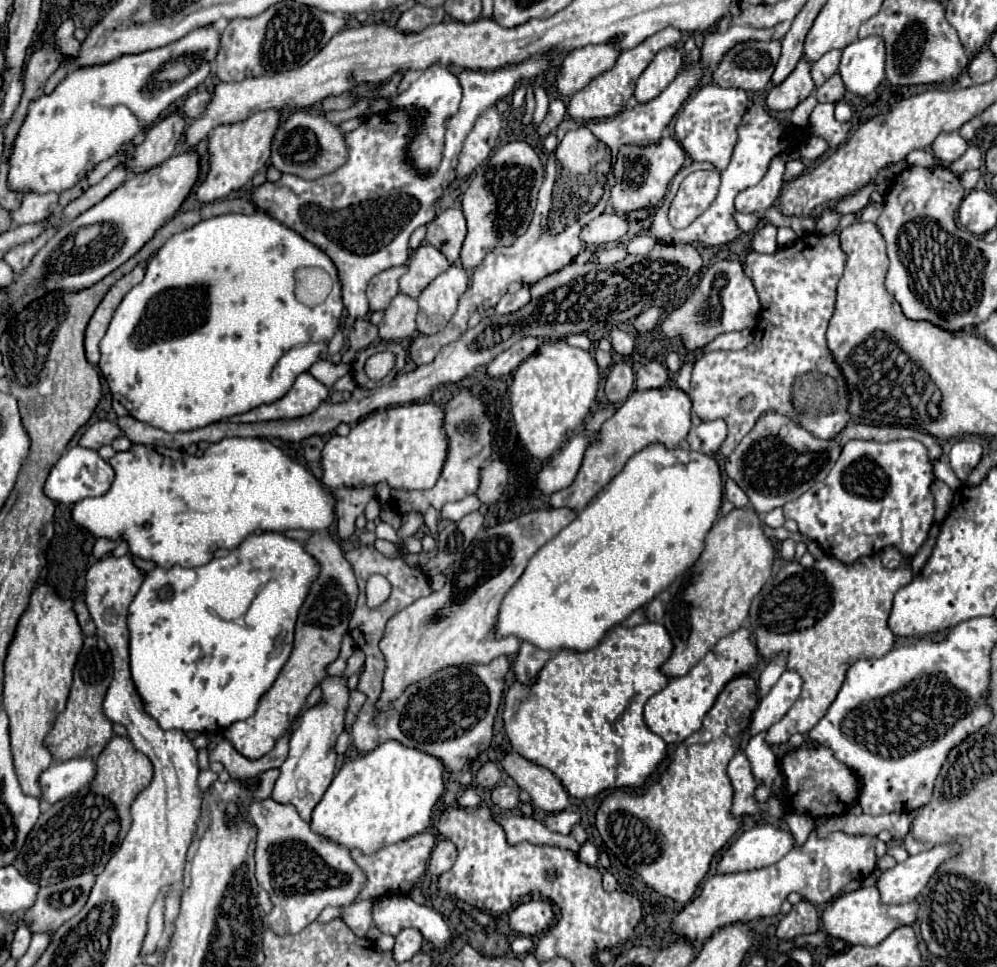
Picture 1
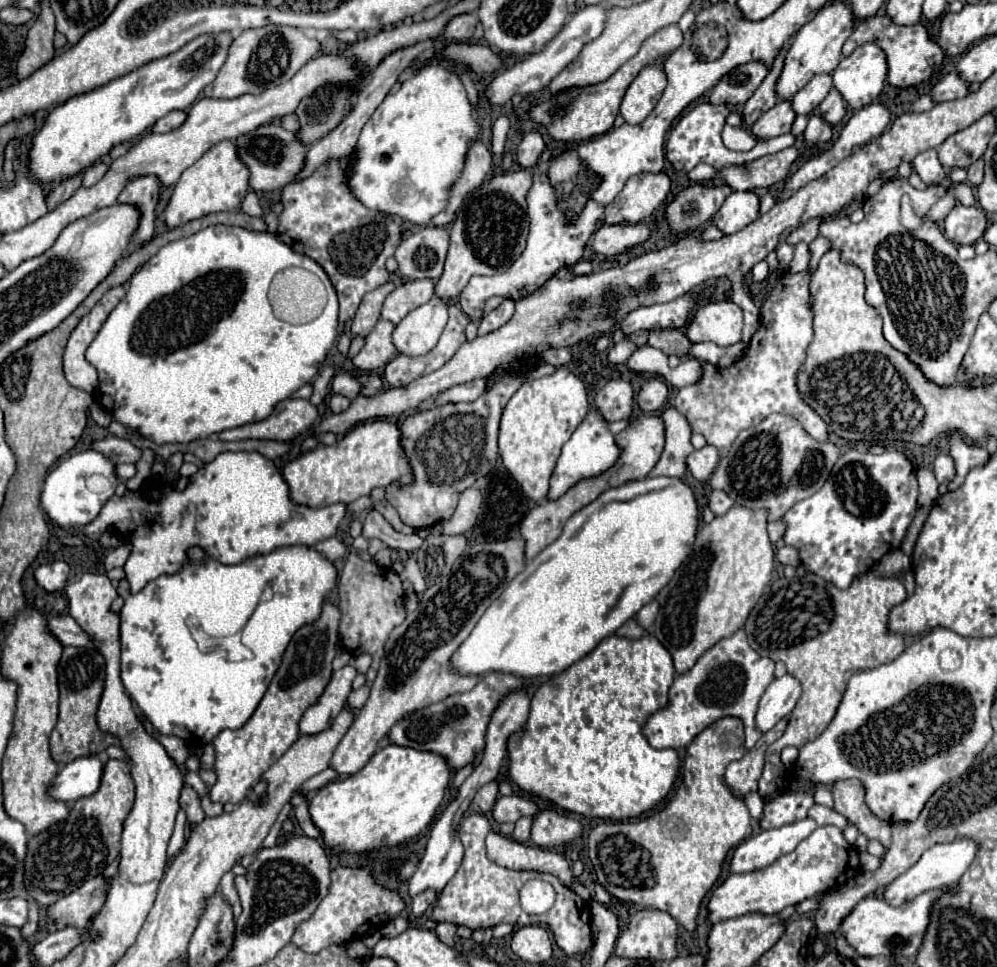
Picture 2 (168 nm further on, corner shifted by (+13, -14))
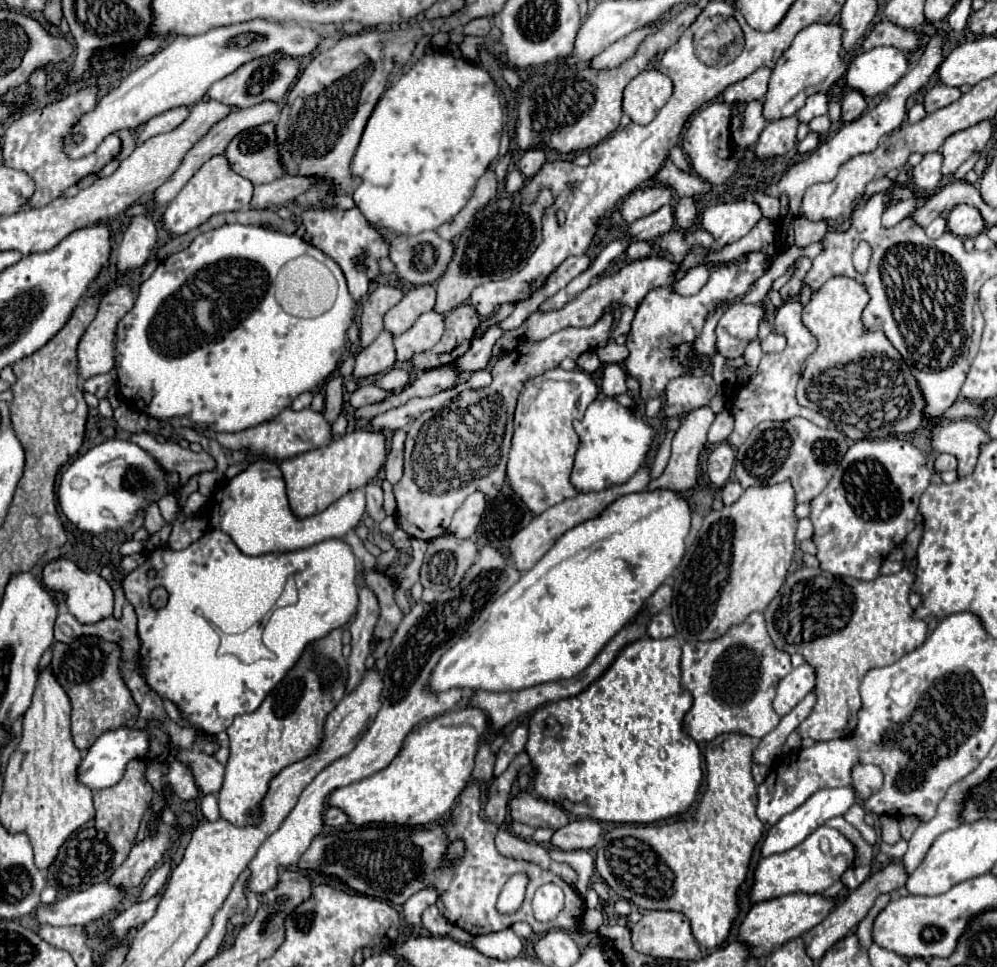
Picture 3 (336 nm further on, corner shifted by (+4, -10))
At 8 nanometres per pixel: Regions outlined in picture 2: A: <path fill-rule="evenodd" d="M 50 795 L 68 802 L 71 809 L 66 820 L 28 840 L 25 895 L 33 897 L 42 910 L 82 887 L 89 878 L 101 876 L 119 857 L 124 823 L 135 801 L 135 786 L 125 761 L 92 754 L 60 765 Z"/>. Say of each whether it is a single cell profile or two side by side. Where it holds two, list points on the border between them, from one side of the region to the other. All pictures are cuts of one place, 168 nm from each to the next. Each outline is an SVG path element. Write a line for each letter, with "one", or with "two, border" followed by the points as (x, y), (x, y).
A: two, border (106, 759), (97, 789), (88, 796), (78, 798), (71, 804)

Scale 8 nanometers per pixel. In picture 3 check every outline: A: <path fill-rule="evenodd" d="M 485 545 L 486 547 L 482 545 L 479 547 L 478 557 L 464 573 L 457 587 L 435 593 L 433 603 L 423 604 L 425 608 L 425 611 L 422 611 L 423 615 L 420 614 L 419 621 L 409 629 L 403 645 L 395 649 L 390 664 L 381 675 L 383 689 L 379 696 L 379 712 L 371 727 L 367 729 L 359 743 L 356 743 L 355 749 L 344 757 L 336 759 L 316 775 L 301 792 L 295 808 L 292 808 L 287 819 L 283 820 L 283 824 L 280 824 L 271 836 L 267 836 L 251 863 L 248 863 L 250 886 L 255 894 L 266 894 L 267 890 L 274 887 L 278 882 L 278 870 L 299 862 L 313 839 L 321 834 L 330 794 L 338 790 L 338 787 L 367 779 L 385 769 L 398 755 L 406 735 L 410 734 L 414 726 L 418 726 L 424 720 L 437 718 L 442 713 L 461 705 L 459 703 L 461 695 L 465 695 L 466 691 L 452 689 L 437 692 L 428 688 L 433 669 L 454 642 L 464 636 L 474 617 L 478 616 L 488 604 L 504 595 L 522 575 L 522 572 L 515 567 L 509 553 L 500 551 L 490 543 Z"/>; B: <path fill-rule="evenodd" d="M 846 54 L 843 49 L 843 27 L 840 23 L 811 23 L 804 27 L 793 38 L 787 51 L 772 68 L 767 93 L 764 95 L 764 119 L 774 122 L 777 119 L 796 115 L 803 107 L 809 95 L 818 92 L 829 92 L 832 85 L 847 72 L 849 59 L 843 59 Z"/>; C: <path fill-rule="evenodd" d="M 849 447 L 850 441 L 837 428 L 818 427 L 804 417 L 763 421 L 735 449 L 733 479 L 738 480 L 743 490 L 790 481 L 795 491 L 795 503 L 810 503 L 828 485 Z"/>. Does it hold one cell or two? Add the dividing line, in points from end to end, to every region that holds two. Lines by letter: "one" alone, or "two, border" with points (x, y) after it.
A: one
B: one
C: one

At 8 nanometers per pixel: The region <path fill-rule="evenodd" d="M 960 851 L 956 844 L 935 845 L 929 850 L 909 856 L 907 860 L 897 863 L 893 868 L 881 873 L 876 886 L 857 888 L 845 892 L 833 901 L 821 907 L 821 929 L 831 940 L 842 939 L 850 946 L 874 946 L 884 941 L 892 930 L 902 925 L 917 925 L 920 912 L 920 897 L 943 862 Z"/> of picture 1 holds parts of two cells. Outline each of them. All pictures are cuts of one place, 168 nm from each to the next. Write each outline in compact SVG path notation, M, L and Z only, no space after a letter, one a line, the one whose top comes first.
M956 844L935 845L883 871L876 882L880 903L901 905L919 900L930 877L943 862L959 851L960 847Z
M876 886L857 888L851 892L845 892L833 901L821 907L821 929L827 933L831 940L842 939L850 946L864 945L874 946L884 941L892 930L902 925L917 925L920 912L920 901L914 900L901 905L884 905L880 903L879 892Z

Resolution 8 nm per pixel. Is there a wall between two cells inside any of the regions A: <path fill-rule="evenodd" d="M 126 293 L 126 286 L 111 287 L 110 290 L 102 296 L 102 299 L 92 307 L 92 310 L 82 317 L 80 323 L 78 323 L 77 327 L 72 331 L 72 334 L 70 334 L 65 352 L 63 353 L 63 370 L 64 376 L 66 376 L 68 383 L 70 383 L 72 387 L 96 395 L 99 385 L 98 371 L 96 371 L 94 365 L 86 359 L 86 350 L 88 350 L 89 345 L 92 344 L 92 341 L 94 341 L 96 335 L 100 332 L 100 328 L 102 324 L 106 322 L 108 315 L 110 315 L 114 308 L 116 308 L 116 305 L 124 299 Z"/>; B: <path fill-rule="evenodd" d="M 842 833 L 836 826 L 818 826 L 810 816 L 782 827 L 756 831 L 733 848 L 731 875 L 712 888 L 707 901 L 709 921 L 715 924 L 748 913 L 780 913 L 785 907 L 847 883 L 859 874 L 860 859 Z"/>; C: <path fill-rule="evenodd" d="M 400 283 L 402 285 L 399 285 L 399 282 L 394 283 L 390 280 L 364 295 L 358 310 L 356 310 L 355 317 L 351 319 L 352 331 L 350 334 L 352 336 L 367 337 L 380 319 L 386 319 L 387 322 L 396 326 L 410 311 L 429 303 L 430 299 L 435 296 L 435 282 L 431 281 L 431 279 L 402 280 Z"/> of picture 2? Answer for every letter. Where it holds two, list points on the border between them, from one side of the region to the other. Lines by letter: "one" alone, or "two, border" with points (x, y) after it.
A: one
B: two, border (819, 826), (810, 832), (790, 852), (778, 856), (763, 868), (731, 874)
C: two, border (396, 283), (383, 300), (380, 310), (381, 318)

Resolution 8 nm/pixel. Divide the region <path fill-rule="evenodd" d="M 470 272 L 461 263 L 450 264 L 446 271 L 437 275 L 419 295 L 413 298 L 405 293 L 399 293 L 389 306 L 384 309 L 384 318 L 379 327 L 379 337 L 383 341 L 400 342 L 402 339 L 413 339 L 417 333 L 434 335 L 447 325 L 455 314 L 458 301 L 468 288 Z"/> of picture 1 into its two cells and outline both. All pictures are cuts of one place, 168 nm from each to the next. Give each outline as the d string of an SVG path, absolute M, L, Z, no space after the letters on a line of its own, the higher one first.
M461 263L450 264L450 267L446 271L443 271L440 275L437 275L425 289L416 297L418 302L417 313L417 333L424 335L434 335L440 333L440 330L447 325L451 317L455 314L458 301L463 292L468 288L470 282L470 272L462 267Z
M399 293L384 309L383 322L378 324L380 340L400 342L405 338L413 339L417 335L417 313L418 302L416 298L409 297L405 293Z

